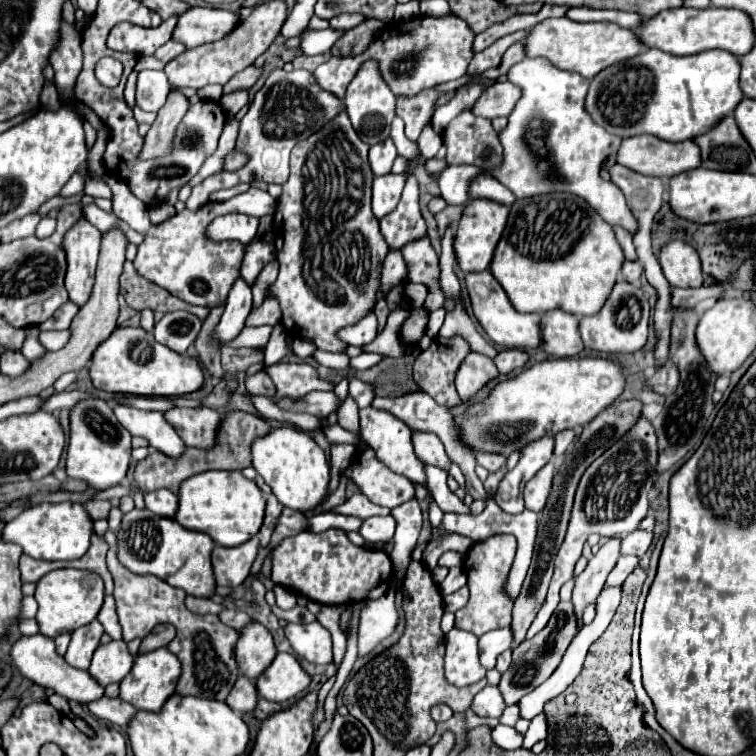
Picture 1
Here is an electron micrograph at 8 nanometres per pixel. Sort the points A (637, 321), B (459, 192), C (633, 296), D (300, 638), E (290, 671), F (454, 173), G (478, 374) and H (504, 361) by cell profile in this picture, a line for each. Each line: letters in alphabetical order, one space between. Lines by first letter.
A C
B F
D
E
G
H

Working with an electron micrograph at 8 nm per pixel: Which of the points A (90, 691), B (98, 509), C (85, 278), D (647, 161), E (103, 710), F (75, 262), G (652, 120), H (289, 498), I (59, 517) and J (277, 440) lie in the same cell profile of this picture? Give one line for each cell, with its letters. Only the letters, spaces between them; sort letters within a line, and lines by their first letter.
A
B
C F
D
E
G
H J
I

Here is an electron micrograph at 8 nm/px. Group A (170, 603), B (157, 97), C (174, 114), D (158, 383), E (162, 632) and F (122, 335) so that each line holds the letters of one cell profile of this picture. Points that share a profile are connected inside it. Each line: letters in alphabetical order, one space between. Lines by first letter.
A
B
C
D F
E

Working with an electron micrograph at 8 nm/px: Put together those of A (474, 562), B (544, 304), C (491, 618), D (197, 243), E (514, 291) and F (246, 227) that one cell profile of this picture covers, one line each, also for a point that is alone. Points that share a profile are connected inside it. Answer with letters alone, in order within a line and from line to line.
A C
B E
D
F

